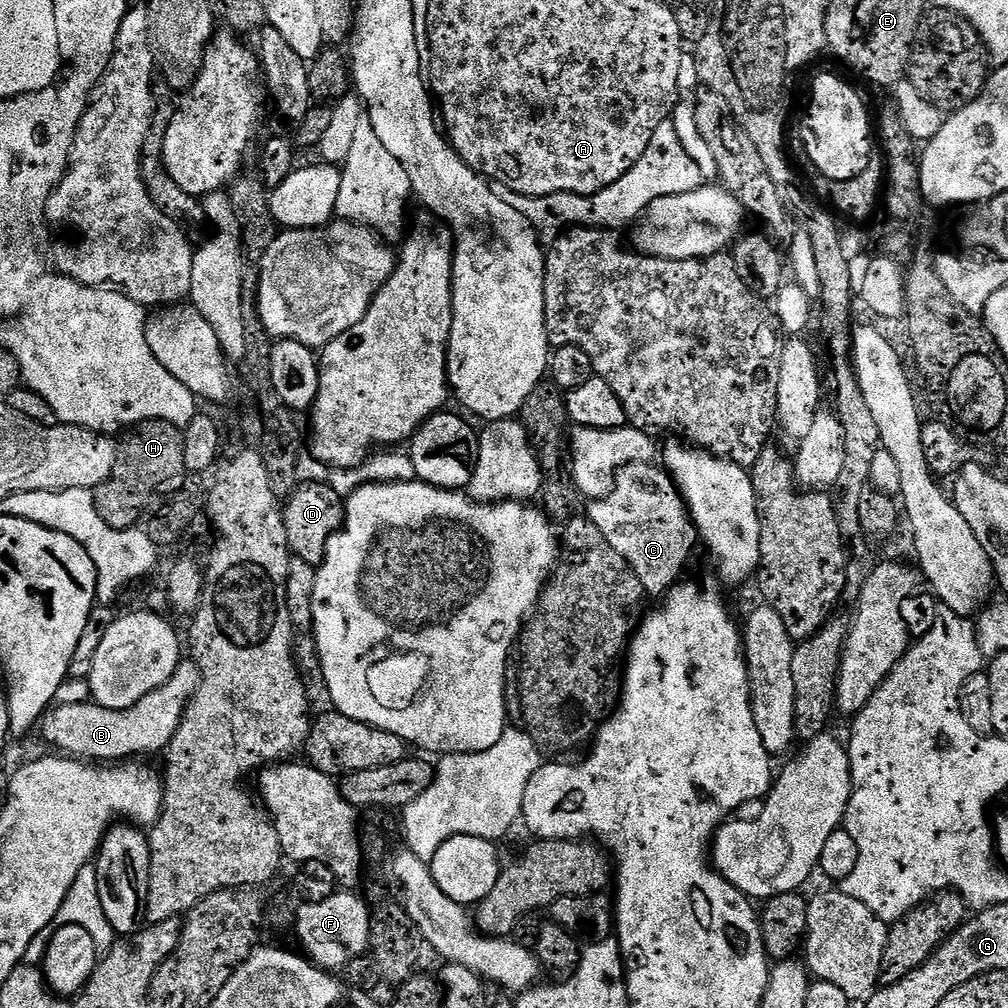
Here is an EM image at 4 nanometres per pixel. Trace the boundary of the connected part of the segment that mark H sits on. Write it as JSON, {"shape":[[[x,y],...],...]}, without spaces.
{"shape":[[[147,420],[135,425],[129,432],[132,433],[125,438],[124,444],[122,440],[119,445],[116,465],[110,478],[106,478],[106,482],[102,482],[94,492],[100,517],[112,528],[121,527],[120,516],[139,517],[147,509],[154,498],[156,490],[153,488],[158,481],[163,489],[168,490],[186,476],[181,425],[165,420]]]}

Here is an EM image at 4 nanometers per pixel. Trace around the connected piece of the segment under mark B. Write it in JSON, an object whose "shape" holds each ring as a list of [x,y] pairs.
{"shape":[[[184,658],[165,684],[150,690],[150,694],[134,702],[134,706],[104,708],[95,702],[57,703],[56,708],[50,709],[45,716],[43,713],[38,732],[44,735],[46,743],[56,747],[53,749],[88,762],[124,762],[129,758],[144,758],[147,752],[160,754],[167,748],[170,738],[174,738],[184,716],[184,708],[199,688],[198,666],[195,660]]]}

